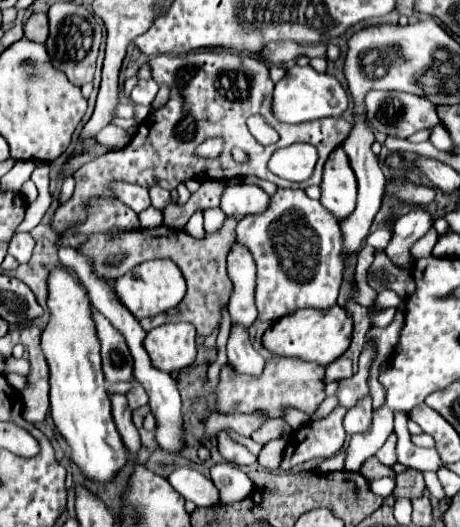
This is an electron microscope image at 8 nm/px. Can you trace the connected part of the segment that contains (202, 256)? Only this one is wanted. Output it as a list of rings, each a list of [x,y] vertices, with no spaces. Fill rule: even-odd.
[[[226,219],[224,227],[220,229],[220,233],[214,235],[206,235],[206,239],[194,239],[192,235],[188,235],[186,231],[178,231],[178,229],[170,229],[166,225],[154,227],[154,229],[136,229],[136,231],[114,231],[114,233],[96,233],[90,235],[88,241],[84,245],[80,245],[80,253],[88,255],[94,261],[94,267],[98,273],[128,273],[130,269],[134,269],[136,265],[150,261],[150,259],[172,259],[180,271],[184,273],[184,279],[188,283],[188,293],[186,297],[168,313],[160,313],[156,317],[146,317],[144,321],[140,321],[140,325],[150,331],[152,327],[158,327],[162,323],[178,323],[178,321],[186,321],[192,323],[198,331],[198,335],[208,335],[212,329],[216,329],[220,325],[220,305],[226,303],[230,299],[230,291],[232,291],[232,283],[228,279],[226,273],[226,255],[230,251],[232,241],[236,239],[236,219]],[[100,249],[108,249],[108,255],[126,255],[118,265],[108,265],[104,257],[104,269],[100,271],[100,263],[98,263],[98,253]]]

